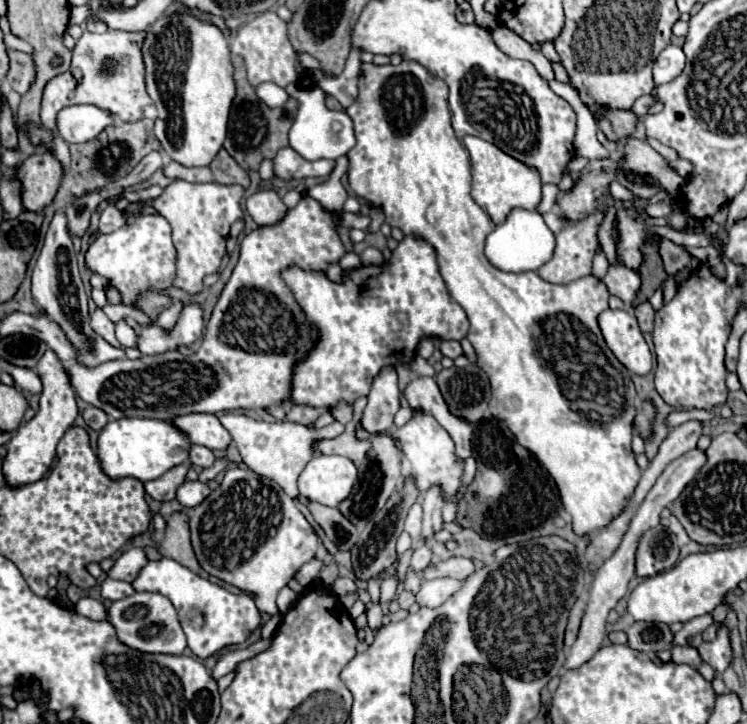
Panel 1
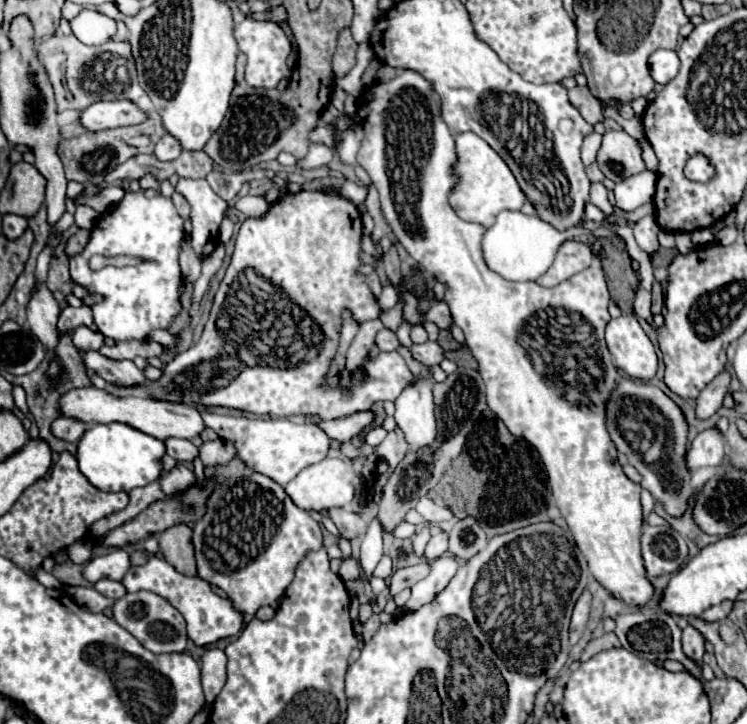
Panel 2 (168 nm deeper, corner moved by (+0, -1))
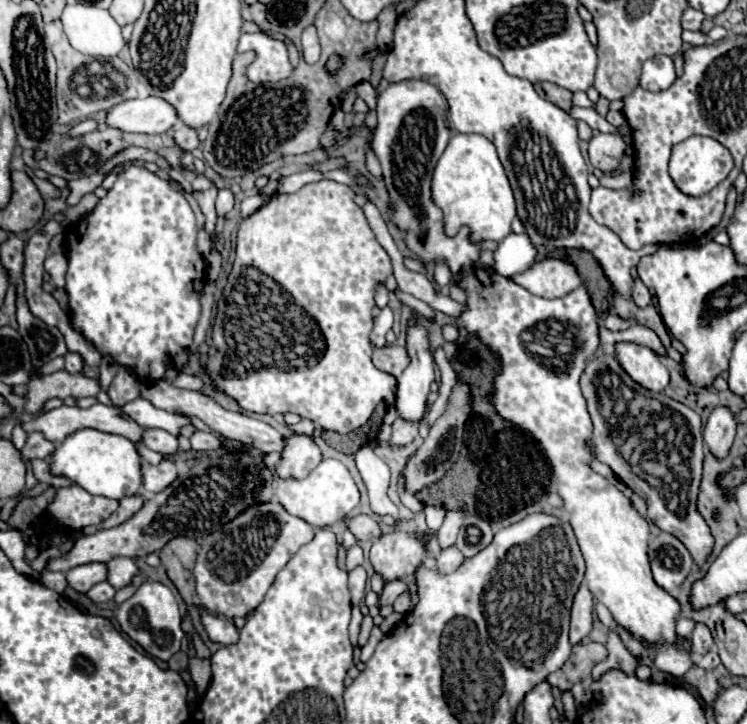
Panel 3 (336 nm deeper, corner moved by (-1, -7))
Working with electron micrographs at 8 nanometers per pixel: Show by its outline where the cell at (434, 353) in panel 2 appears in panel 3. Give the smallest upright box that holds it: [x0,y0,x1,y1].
[372,345,408,379]

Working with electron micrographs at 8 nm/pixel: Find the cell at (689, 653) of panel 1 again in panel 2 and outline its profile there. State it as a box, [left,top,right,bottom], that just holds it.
[683,627,705,661]

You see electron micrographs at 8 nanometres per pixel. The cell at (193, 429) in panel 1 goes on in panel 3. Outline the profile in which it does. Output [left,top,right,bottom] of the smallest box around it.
[22,403,142,445]

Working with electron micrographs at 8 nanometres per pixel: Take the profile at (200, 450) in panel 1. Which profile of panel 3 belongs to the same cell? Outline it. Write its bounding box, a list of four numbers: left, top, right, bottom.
[142,429,178,455]

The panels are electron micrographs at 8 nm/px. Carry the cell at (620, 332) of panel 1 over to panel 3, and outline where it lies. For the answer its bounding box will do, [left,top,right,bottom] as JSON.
[616,343,670,391]

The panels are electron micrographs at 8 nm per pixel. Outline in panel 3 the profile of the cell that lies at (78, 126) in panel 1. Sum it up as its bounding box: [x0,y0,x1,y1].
[108,97,176,133]

